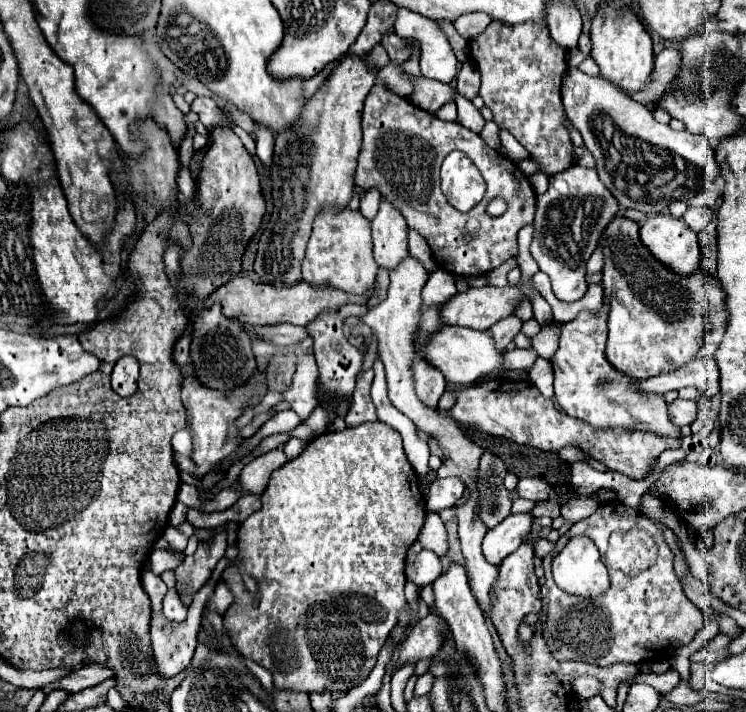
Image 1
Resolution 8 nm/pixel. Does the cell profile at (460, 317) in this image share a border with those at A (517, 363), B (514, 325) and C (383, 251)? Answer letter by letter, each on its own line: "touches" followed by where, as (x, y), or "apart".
A: apart
B: touches (500, 320)
C: apart

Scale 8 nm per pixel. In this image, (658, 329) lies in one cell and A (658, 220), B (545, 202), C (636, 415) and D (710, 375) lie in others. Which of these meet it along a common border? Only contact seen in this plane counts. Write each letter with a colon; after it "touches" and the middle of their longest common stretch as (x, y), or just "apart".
A: touches (659, 261)
B: touches (606, 227)
C: touches (605, 345)
D: touches (664, 372)

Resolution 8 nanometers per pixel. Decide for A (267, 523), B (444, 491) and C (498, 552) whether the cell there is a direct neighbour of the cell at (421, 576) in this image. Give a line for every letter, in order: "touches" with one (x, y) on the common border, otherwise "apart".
A: touches (405, 571)
B: apart
C: apart

